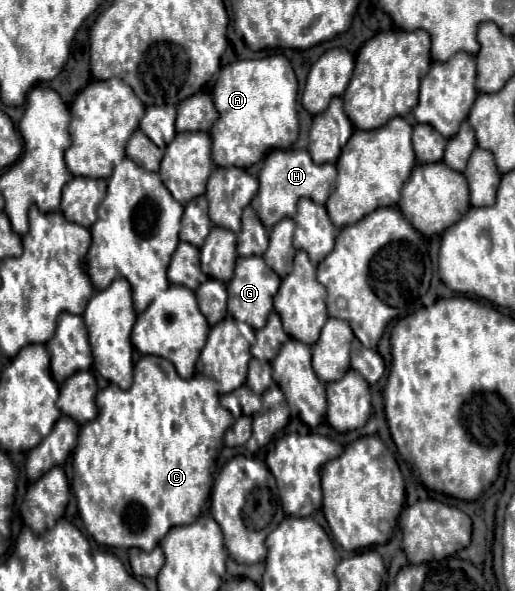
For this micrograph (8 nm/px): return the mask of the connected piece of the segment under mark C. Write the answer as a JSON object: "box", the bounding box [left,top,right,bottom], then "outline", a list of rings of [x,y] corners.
{"box":[72,355,234,551],"outline":[[[144,355],[136,365],[134,365],[134,383],[130,389],[122,391],[120,387],[114,387],[108,385],[106,389],[102,389],[96,397],[96,405],[100,409],[98,417],[86,425],[82,425],[80,429],[80,437],[78,437],[78,447],[74,451],[74,479],[72,479],[72,489],[74,489],[74,495],[76,495],[76,501],[78,501],[78,511],[80,511],[80,517],[82,517],[82,523],[86,527],[86,531],[92,535],[92,539],[98,543],[98,545],[106,545],[106,547],[140,547],[144,551],[152,551],[160,539],[166,535],[166,531],[170,531],[170,527],[176,527],[176,525],[186,525],[186,523],[194,523],[194,519],[198,519],[200,515],[200,509],[210,493],[210,483],[212,483],[212,477],[210,477],[210,469],[216,461],[216,455],[218,451],[224,447],[224,433],[228,427],[232,427],[234,423],[234,417],[230,415],[228,409],[224,409],[218,401],[218,383],[206,375],[194,375],[192,379],[182,379],[174,365],[168,361],[168,359],[162,359],[162,357],[156,357],[156,355]]]}

